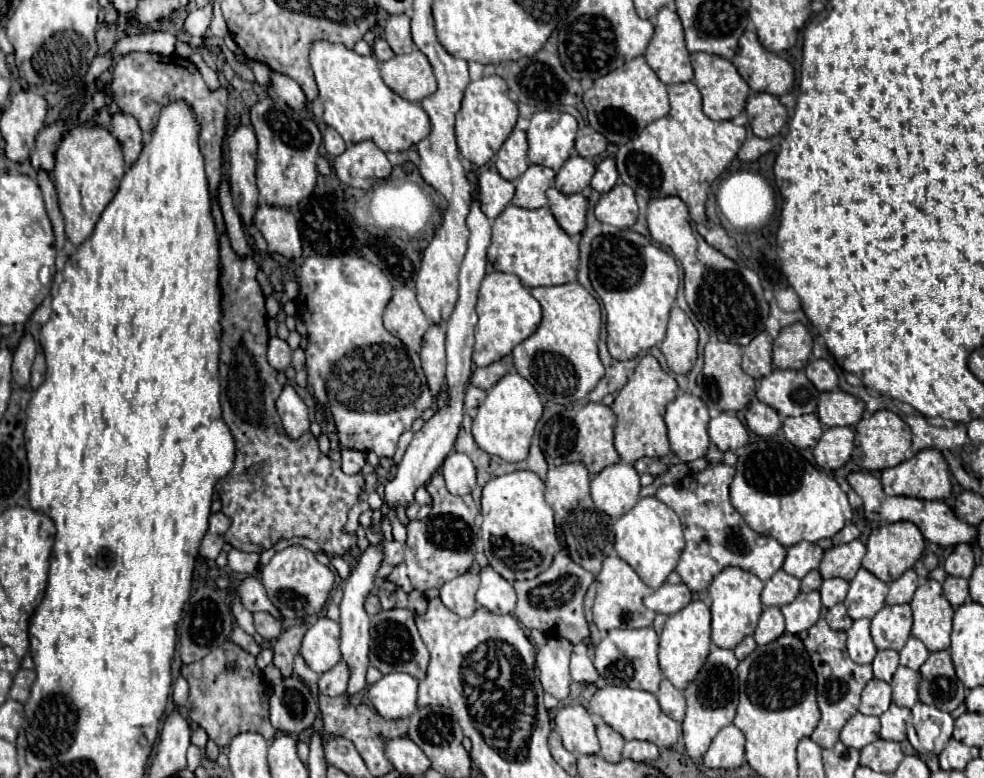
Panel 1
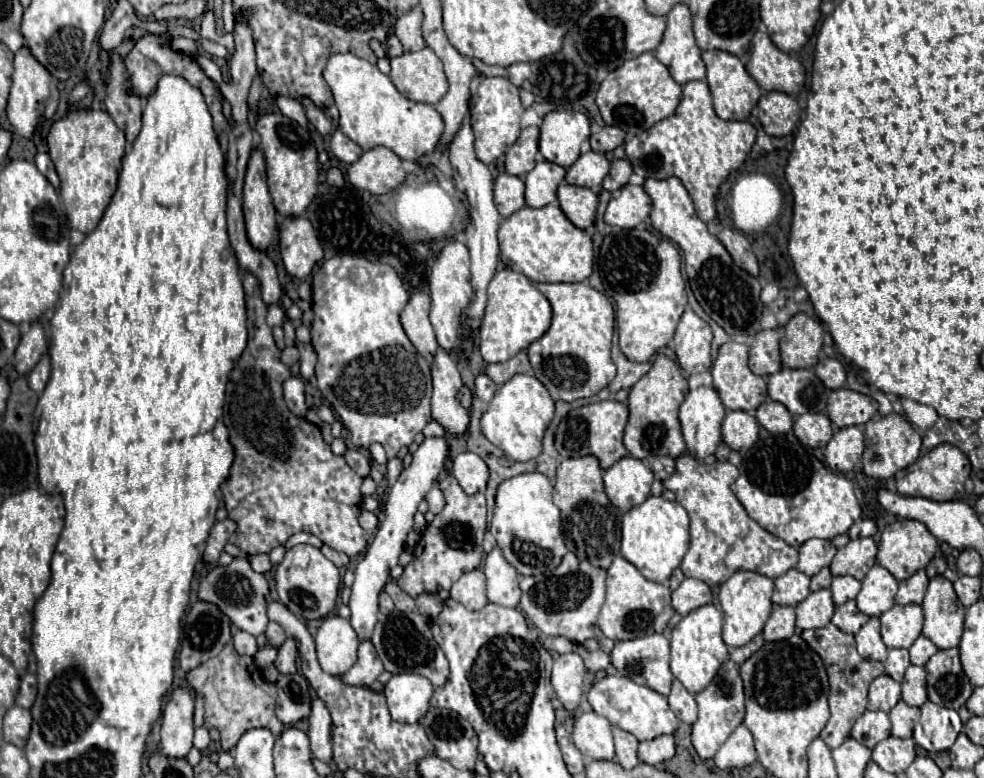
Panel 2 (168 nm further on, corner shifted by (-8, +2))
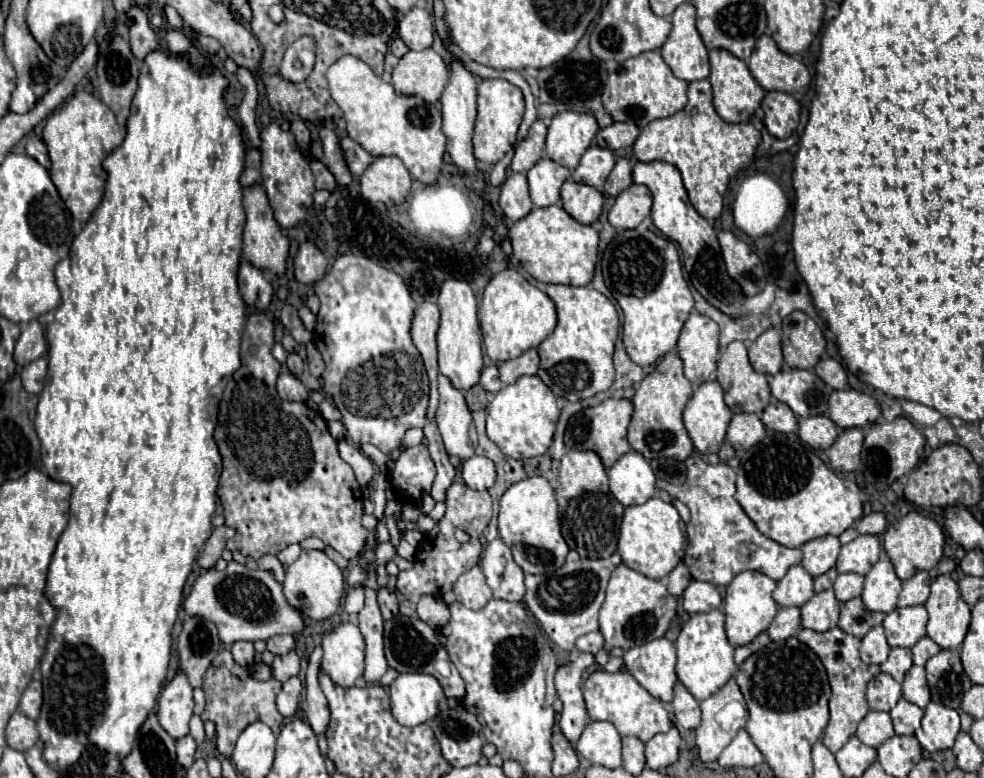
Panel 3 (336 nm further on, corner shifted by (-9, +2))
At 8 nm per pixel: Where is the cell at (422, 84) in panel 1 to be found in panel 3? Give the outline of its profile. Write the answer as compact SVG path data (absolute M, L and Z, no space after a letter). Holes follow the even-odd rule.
M433 47L407 51L393 69L393 87L401 95L415 95L437 103L449 83L449 71Z

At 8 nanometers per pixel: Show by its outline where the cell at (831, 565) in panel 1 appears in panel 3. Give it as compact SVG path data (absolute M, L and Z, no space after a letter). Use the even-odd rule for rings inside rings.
M859 535L855 541L841 547L835 569L839 573L859 573L867 575L877 563L881 553L879 539L875 535Z

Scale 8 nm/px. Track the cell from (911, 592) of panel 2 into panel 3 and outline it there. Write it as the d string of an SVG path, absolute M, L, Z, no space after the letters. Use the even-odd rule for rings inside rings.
M917 571L911 579L903 581L903 591L899 595L899 607L909 607L909 605L921 605L929 597L929 573L927 571Z

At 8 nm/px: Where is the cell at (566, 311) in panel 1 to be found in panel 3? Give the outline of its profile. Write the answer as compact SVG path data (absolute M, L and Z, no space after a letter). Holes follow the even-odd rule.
M537 283L557 307L555 331L537 347L541 357L537 375L557 395L569 401L581 401L593 397L599 391L607 391L615 379L613 349L619 333L619 315L613 301L593 289L591 285L547 285Z

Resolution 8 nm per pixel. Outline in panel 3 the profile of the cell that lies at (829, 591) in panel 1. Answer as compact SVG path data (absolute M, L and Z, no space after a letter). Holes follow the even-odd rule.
M843 573L843 575L839 575L835 579L833 589L835 589L835 597L841 603L845 603L845 601L861 595L861 591L863 591L863 577L857 575L857 573Z

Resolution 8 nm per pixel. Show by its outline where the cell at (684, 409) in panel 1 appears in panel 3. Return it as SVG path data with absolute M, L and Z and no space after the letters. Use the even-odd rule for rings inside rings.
M705 381L697 387L683 411L685 429L701 455L717 453L725 441L725 431L731 421L731 411L725 407L723 391L717 381Z

